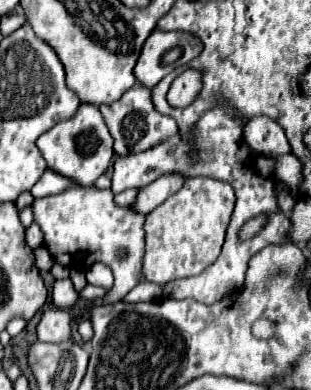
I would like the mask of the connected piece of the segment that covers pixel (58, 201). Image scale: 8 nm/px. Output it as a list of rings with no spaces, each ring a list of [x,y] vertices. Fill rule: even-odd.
[[[71,187],[63,193],[35,199],[33,215],[45,235],[45,247],[59,265],[79,271],[87,271],[93,263],[111,267],[115,285],[103,297],[105,303],[117,303],[141,281],[141,255],[145,255],[145,215],[137,213],[133,205],[119,207],[113,201],[111,189]],[[121,249],[127,253],[123,259],[117,255]]]

